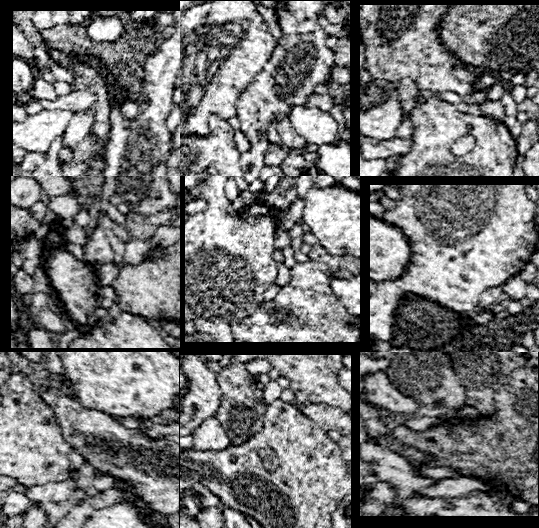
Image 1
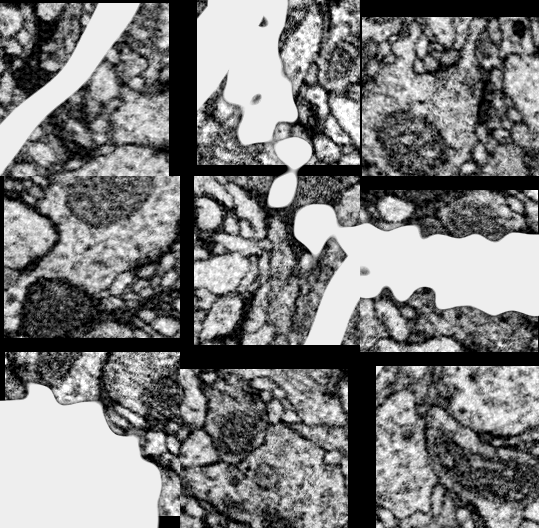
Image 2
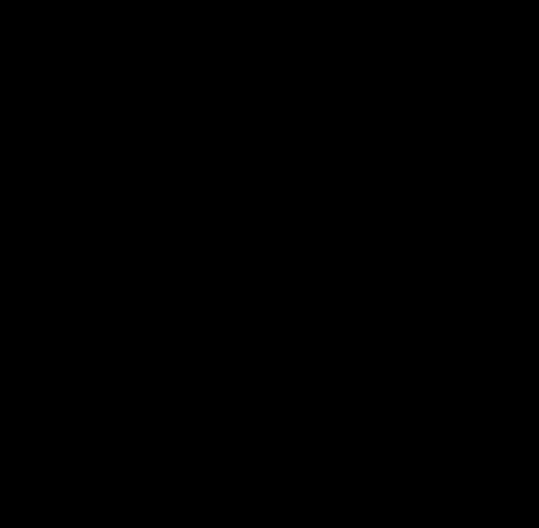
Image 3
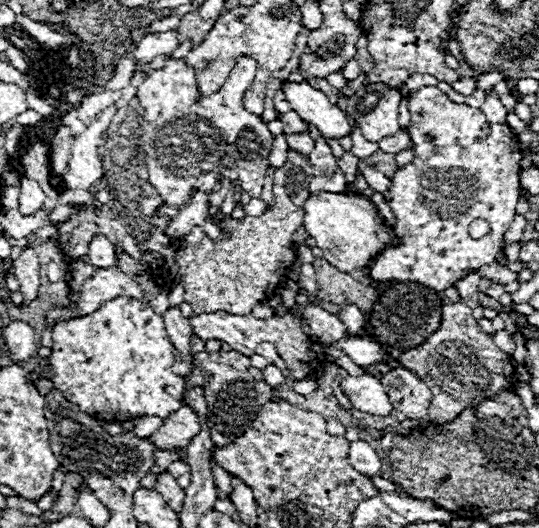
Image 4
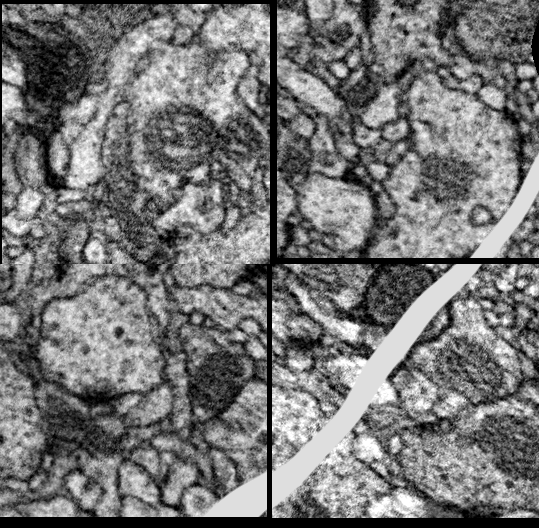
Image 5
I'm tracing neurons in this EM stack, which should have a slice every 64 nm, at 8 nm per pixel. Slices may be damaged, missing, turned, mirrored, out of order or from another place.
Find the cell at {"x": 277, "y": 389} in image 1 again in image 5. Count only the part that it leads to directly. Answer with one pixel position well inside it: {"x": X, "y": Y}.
{"x": 254, "y": 347}

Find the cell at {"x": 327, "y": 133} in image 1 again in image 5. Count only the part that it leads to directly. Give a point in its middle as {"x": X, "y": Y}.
{"x": 308, "y": 88}

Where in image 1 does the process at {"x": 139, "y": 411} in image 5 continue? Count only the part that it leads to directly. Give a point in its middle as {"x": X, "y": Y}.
{"x": 213, "y": 437}

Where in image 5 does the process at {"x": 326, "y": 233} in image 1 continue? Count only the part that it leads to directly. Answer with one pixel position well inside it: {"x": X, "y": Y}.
{"x": 344, "y": 211}

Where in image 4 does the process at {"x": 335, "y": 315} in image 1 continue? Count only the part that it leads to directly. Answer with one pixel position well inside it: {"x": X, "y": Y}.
{"x": 244, "y": 333}

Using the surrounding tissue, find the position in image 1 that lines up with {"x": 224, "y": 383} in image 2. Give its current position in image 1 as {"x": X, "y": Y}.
{"x": 225, "y": 369}

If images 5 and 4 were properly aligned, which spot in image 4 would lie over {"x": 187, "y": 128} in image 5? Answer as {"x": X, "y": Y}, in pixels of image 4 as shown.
{"x": 196, "y": 135}

